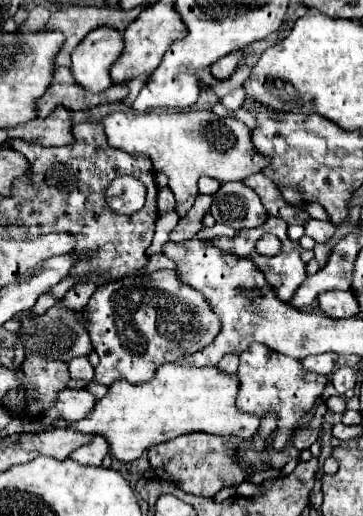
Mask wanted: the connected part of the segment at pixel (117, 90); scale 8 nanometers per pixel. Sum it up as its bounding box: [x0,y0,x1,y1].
[36,66,126,118]

